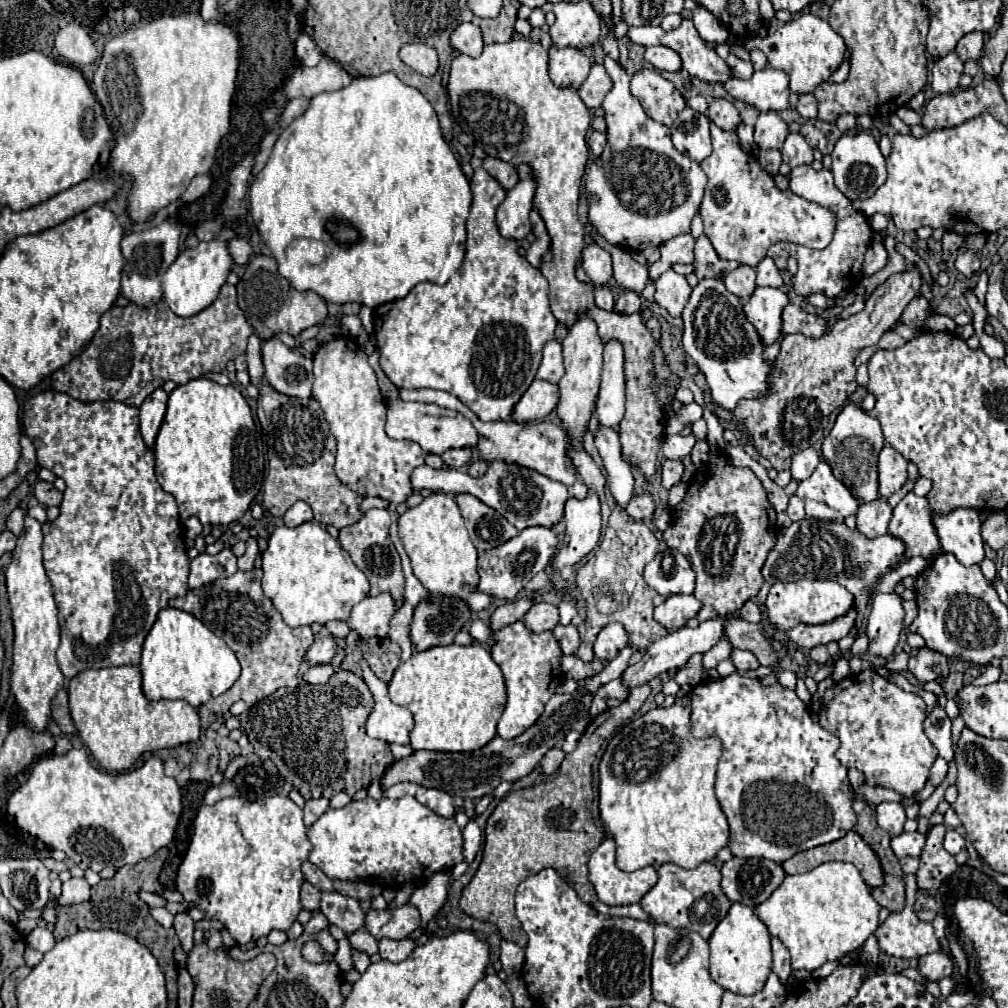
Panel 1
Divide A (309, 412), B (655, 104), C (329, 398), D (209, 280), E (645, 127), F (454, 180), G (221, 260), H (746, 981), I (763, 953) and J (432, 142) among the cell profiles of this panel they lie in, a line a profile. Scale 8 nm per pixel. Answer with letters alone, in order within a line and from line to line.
A
B
C
D G
E
F J
H I

